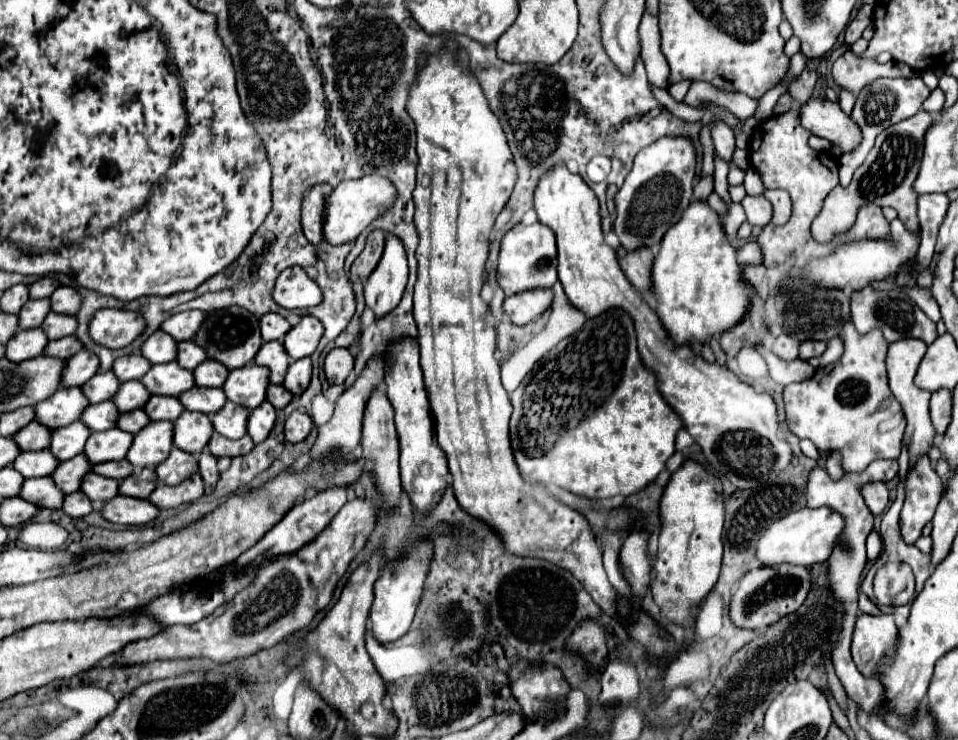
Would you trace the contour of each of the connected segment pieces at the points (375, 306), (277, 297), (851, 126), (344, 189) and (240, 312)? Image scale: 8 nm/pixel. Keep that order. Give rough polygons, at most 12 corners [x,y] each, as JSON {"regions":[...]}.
{"regions":[[[387,234],[383,258],[365,284],[375,318],[399,304],[407,258]],[[291,266],[277,278],[273,300],[287,310],[323,300],[317,282]],[[809,98],[799,122],[811,134],[853,150],[861,140],[853,118],[827,98]],[[389,178],[341,182],[327,198],[325,240],[353,242],[397,200]],[[231,306],[213,312],[193,340],[229,370],[263,344],[259,318]]]}

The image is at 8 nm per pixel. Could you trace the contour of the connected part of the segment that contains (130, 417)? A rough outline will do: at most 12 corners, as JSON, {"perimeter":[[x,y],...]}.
{"perimeter":[[145,410],[125,412],[119,428],[131,434],[151,422]]}

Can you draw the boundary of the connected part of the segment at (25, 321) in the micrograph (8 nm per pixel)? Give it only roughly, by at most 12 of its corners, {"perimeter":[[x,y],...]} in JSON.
{"perimeter":[[49,298],[29,300],[21,328],[37,328],[51,312]]}

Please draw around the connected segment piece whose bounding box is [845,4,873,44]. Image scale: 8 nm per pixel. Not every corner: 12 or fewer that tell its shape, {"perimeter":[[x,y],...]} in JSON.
{"perimeter":[[863,4],[845,30],[845,42],[853,44],[855,32],[873,24],[873,4]]}

